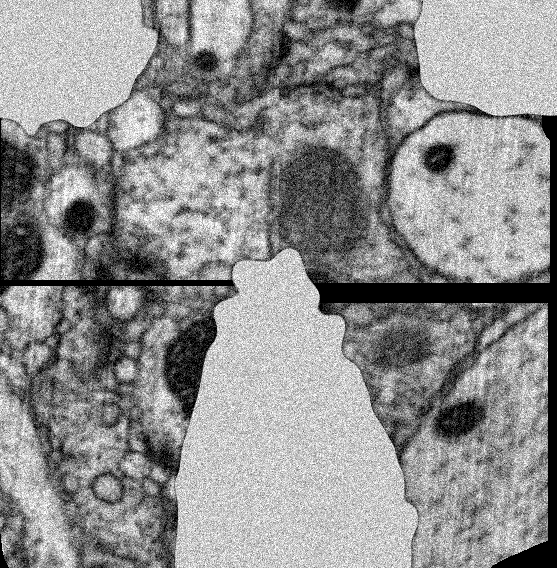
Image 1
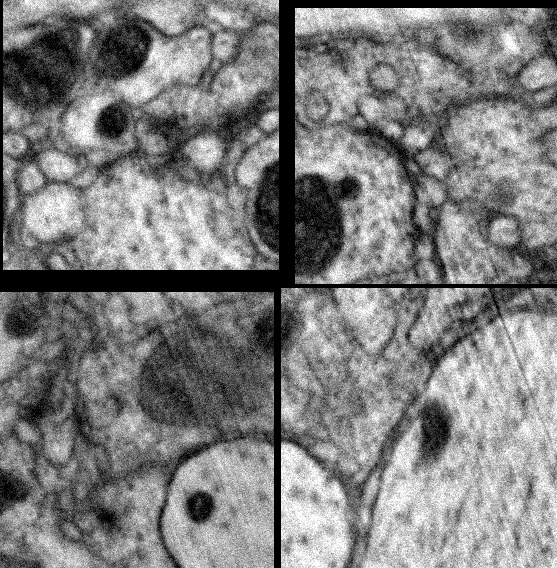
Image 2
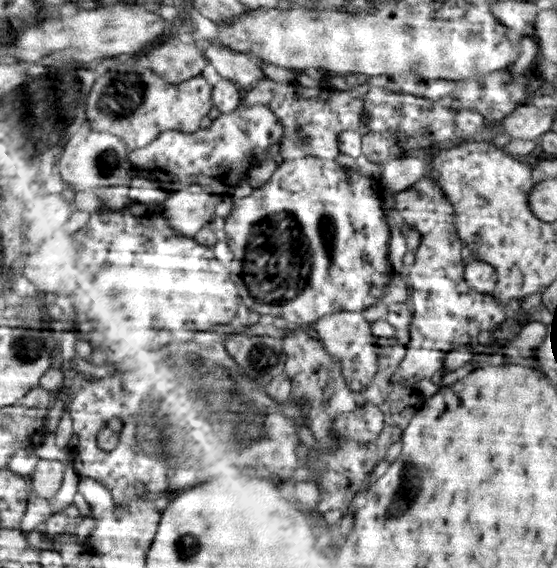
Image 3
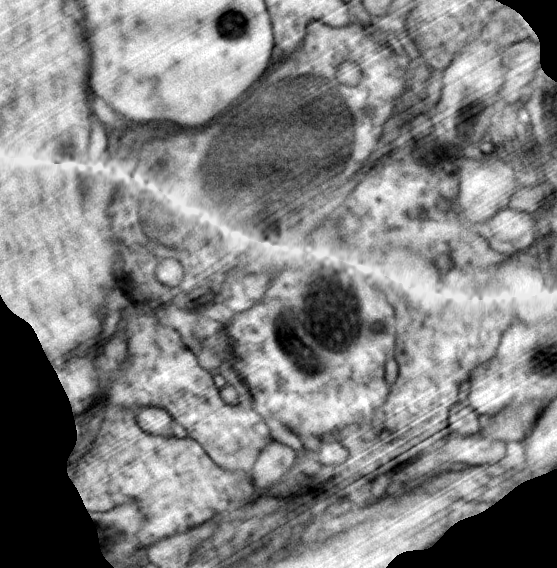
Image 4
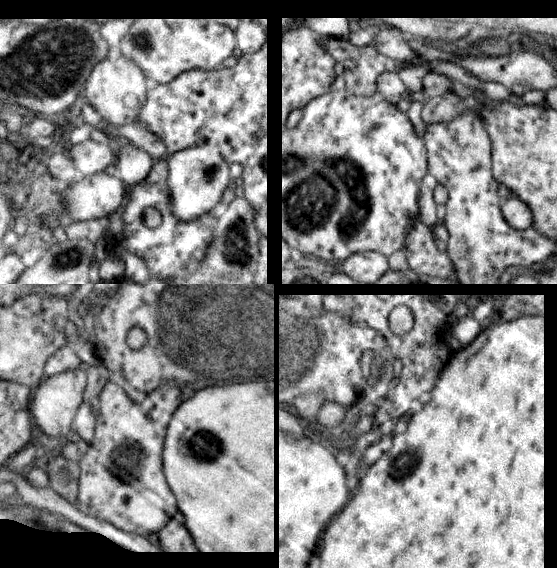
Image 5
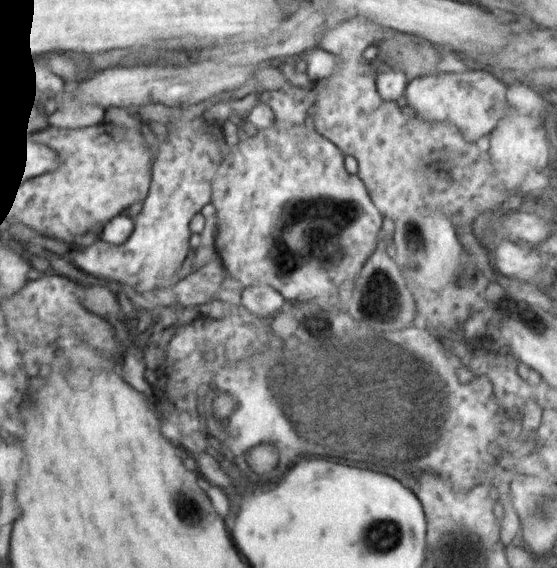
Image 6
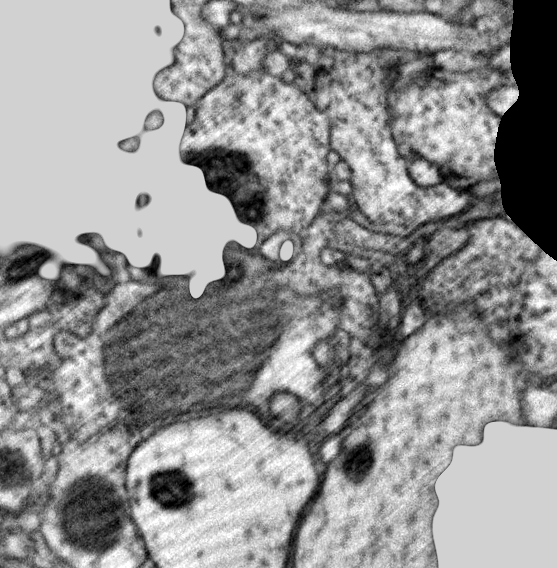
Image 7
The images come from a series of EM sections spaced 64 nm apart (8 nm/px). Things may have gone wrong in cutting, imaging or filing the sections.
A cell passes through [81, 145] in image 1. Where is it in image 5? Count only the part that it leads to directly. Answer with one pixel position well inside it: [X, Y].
[90, 158]

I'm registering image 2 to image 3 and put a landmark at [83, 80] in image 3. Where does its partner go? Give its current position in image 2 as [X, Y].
[84, 38]

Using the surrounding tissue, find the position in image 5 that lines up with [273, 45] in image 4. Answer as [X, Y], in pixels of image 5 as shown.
[181, 404]

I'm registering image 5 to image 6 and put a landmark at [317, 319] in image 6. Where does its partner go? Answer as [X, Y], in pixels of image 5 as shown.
[309, 275]

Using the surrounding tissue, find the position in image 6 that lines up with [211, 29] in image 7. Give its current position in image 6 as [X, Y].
[325, 79]

